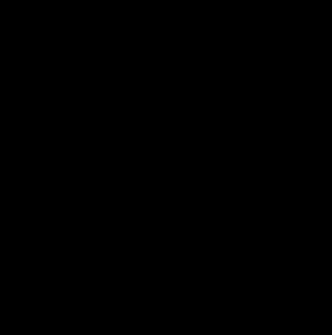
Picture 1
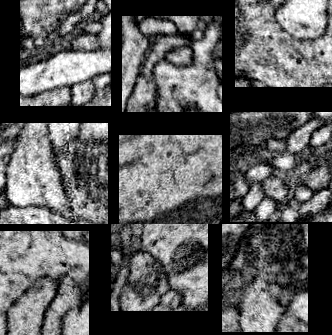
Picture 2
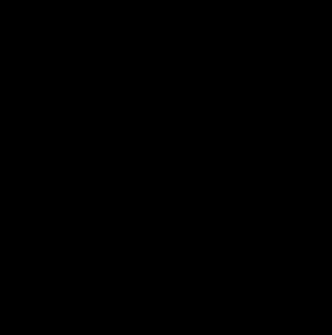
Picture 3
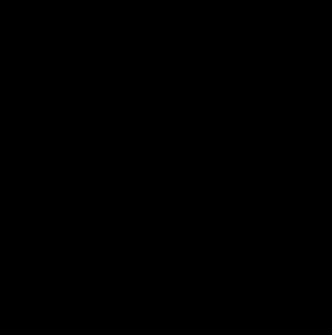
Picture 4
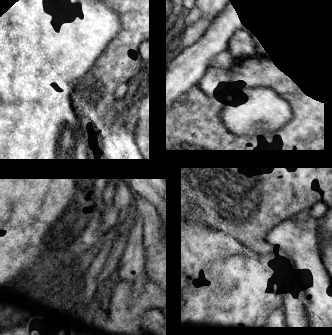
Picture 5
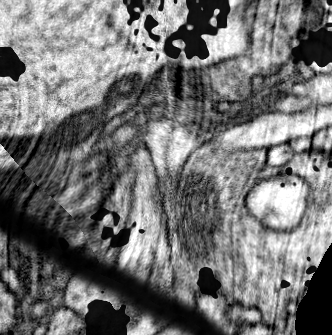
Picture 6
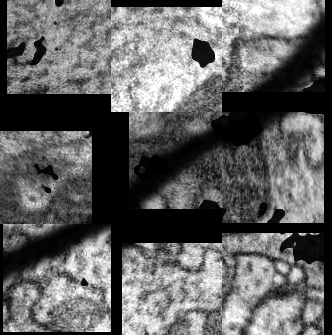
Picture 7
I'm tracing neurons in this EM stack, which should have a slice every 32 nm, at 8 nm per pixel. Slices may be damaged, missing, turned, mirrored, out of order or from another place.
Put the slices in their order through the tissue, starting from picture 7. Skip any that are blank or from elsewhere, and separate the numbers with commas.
7, 5, 6, 2

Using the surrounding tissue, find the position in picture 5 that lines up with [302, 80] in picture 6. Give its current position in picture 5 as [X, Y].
[188, 11]

